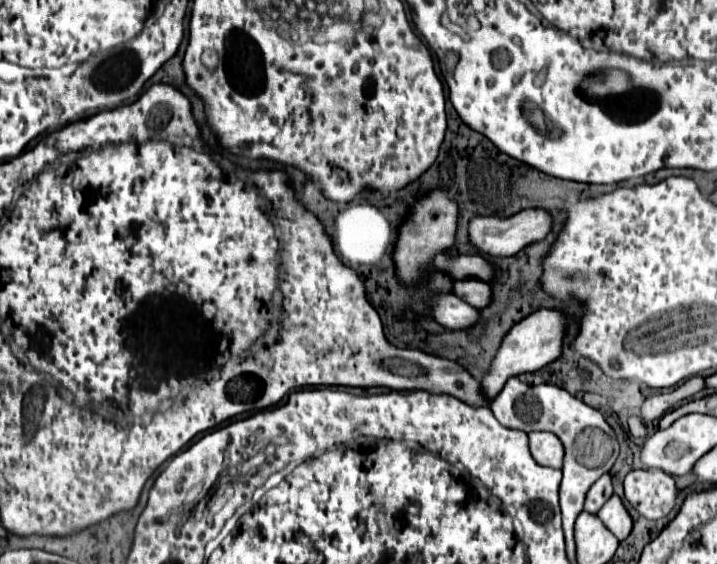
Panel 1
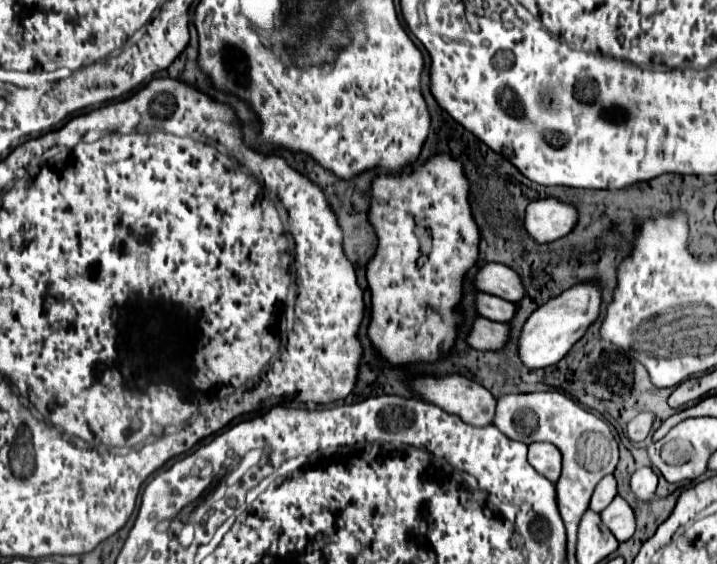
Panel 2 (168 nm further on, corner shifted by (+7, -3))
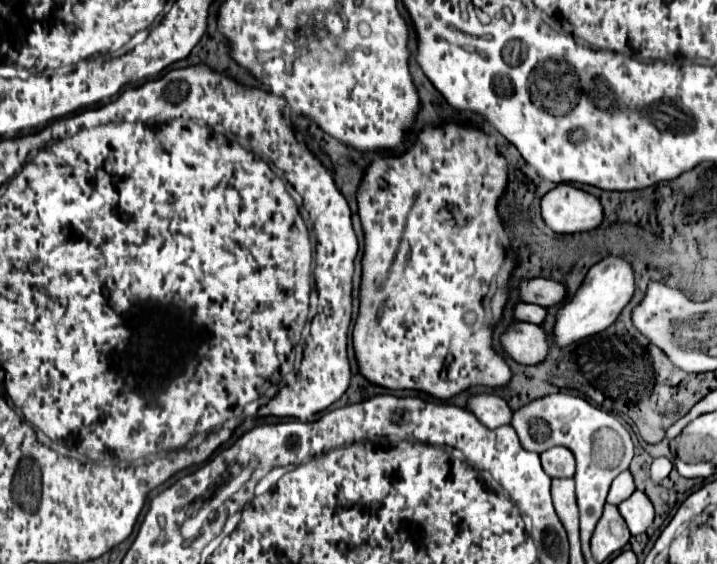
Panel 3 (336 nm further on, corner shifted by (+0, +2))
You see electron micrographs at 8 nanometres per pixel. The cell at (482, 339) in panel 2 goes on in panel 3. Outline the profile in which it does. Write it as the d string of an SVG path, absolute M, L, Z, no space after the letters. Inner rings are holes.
M512 322L500 336L504 352L518 364L538 364L546 358L548 342L540 326L530 322Z

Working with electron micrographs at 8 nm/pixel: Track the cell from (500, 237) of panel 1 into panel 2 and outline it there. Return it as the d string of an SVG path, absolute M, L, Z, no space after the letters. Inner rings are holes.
M547 197L529 203L525 229L539 243L549 243L565 237L579 221L579 211L565 201Z

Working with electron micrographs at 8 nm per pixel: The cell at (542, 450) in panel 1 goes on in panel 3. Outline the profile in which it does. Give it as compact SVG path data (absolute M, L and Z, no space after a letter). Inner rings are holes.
M554 446L548 448L546 452L540 454L542 458L542 468L546 470L546 474L550 478L572 478L576 464L574 464L574 456L568 448L564 446Z

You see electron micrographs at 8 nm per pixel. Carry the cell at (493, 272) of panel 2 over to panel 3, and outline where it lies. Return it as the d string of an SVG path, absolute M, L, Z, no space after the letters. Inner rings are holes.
M522 278L518 284L518 294L522 302L538 306L554 306L566 296L566 288L554 280L546 278Z

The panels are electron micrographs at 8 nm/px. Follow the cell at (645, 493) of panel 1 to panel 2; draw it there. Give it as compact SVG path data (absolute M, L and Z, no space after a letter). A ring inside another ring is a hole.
M639 467L631 477L631 489L637 499L651 499L657 489L657 473L651 467Z

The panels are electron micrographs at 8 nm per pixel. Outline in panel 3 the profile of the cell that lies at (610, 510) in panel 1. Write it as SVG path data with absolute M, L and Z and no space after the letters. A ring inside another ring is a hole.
M638 490L630 498L626 498L624 502L620 502L618 510L620 510L622 518L626 520L628 530L630 530L632 536L646 532L646 528L654 520L652 502L648 500L648 496L644 492L638 492Z

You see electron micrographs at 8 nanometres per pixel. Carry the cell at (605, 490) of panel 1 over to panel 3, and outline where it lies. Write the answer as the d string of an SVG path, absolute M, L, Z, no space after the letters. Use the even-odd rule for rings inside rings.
M626 470L626 472L622 472L622 474L618 474L618 476L614 478L606 502L608 502L608 504L620 504L620 502L626 500L634 490L636 490L636 488L634 488L632 474Z

